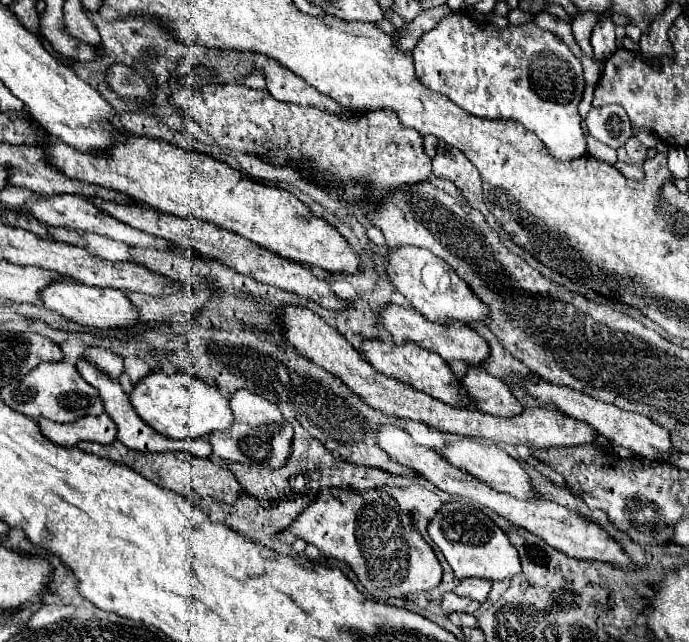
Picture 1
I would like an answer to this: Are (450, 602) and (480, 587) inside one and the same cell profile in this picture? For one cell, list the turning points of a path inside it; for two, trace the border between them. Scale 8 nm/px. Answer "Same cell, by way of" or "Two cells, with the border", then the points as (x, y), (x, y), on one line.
Two cells, with the border (454, 591), (458, 596), (473, 598), (474, 600), (477, 600), (480, 603)

